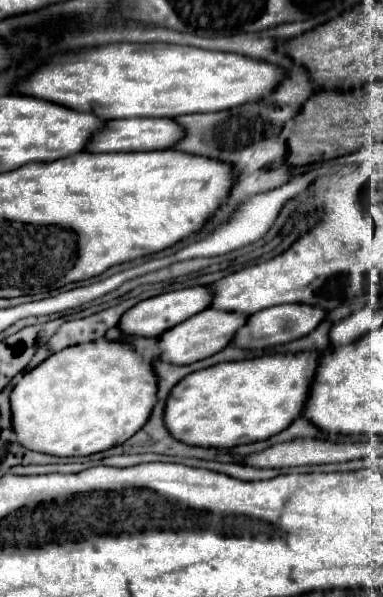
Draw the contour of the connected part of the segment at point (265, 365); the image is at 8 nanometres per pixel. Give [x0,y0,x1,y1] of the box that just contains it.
[165,354,319,448]

